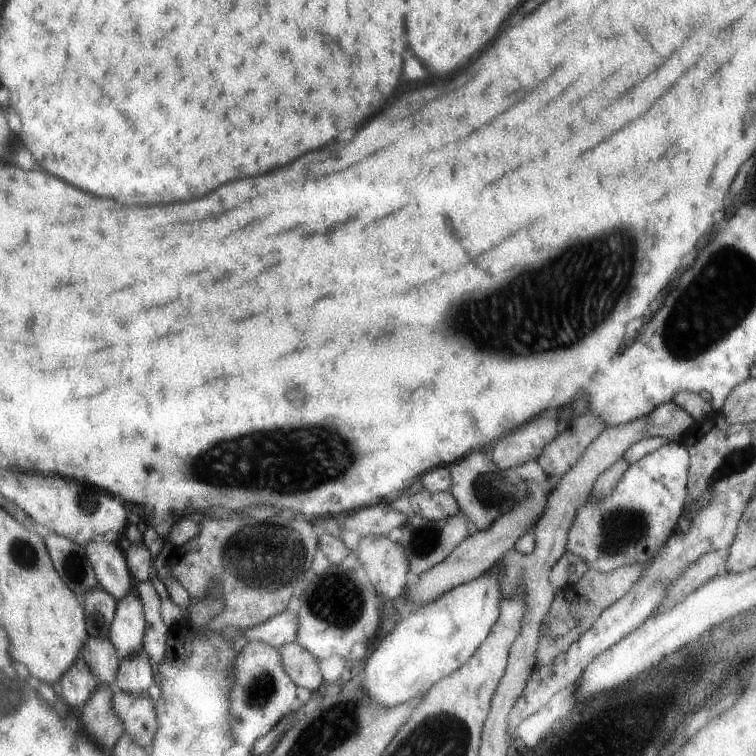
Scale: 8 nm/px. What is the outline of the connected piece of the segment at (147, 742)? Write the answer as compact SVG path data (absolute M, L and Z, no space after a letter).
M115 692L113 712L123 722L125 734L135 742L135 746L143 750L151 750L155 744L155 736L159 734L159 710L157 702L151 696L129 696L123 692Z

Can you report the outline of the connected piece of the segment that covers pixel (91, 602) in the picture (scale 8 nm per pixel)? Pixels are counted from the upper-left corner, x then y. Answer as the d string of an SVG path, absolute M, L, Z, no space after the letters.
M101 586L97 590L91 590L87 594L87 600L83 602L87 606L87 630L91 638L111 638L111 628L117 616L119 600L111 596Z

